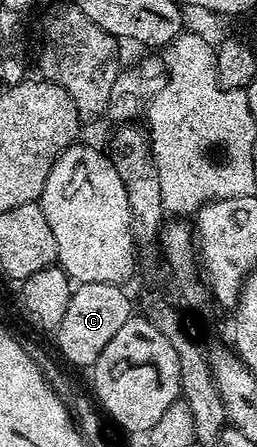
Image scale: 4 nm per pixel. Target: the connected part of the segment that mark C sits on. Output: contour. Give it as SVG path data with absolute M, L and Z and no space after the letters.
M110 283L77 284L72 291L70 307L66 307L66 315L62 315L62 323L54 331L56 345L60 353L72 365L90 367L102 355L106 343L118 335L122 323L133 316L132 301L124 294L119 285Z

